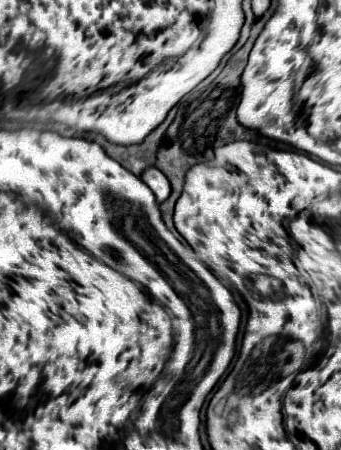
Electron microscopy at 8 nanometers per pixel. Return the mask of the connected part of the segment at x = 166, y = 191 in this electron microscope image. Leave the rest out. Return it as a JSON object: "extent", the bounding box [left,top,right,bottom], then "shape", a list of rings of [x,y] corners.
{"extent":[142,166,172,202],"shape":[[[150,166],[148,170],[144,170],[142,180],[152,188],[152,192],[156,194],[158,202],[164,202],[170,196],[170,190],[172,190],[170,182],[168,182],[168,178],[156,166]]]}

